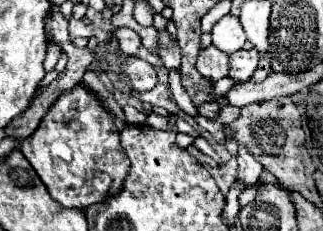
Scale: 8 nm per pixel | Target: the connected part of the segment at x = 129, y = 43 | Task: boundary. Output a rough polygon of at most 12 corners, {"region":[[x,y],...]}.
{"region":[[116,27],[114,37],[124,55],[134,55],[140,37],[128,27]]}

